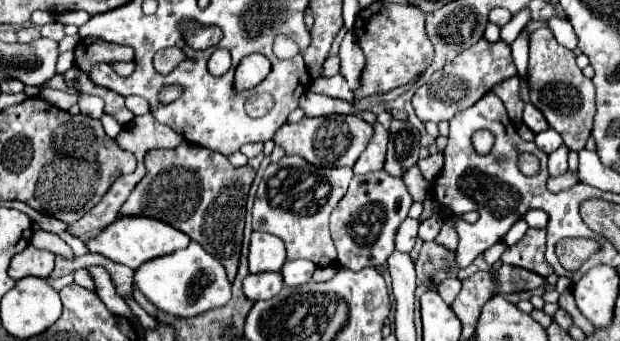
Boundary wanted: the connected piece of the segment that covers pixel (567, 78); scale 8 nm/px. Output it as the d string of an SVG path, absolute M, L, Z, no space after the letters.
M538 28L530 36L528 88L530 88L530 102L538 110L542 110L550 128L554 128L562 136L564 144L570 150L574 152L582 150L592 132L592 118L596 114L594 84L578 68L574 52L560 46L550 28Z

